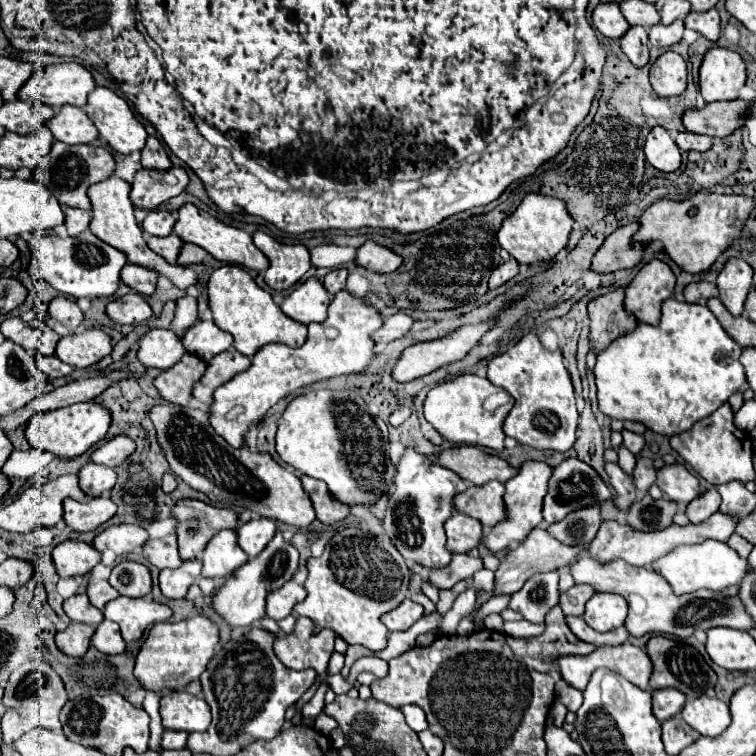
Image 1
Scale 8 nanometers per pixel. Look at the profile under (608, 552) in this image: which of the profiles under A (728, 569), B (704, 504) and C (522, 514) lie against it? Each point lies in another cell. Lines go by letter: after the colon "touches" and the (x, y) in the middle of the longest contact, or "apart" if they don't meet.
A: touches (687, 544)
B: touches (705, 519)
C: apart

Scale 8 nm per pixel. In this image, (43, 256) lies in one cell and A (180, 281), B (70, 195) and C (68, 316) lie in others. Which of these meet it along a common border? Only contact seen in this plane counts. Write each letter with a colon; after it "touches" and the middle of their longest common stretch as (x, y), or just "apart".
A: touches (109, 244)
B: apart
C: touches (68, 296)

